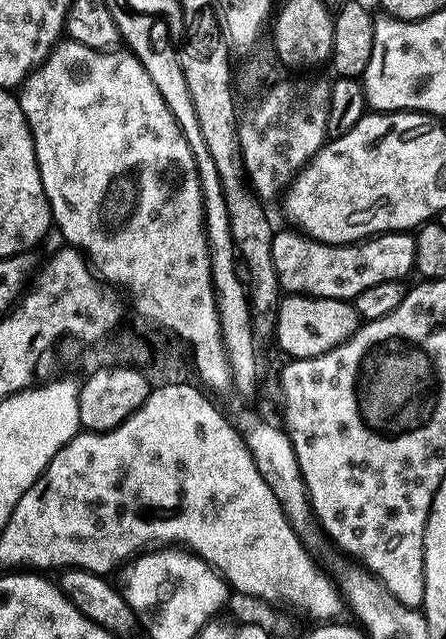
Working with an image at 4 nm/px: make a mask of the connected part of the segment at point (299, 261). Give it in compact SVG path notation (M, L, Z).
M288 228L292 230L277 229L272 236L272 259L274 260L274 272L280 281L281 291L288 294L309 294L315 298L342 298L345 300L354 300L358 296L358 292L366 292L366 288L371 288L374 284L382 284L386 280L404 280L407 274L413 273L416 265L416 239L408 232L389 232L386 234L377 234L370 238L365 238L362 242L350 242L346 246L331 246L325 242L319 242L313 238L309 238L307 234L296 228Z

